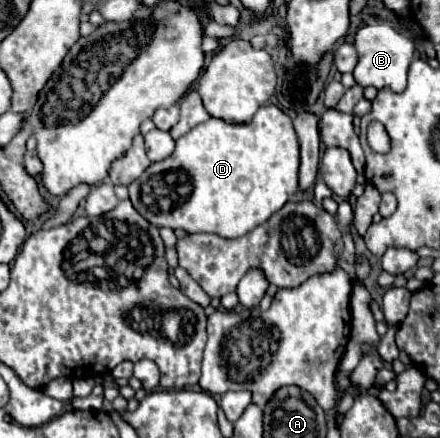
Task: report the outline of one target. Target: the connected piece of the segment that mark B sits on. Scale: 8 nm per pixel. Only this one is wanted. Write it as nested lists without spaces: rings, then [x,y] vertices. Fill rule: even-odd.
[[[388,24],[364,26],[356,32],[354,46],[358,50],[358,66],[354,68],[354,78],[360,86],[374,86],[378,90],[390,88],[392,92],[400,94],[406,90],[408,80],[408,66],[414,56],[414,42],[408,34],[394,30]]]

